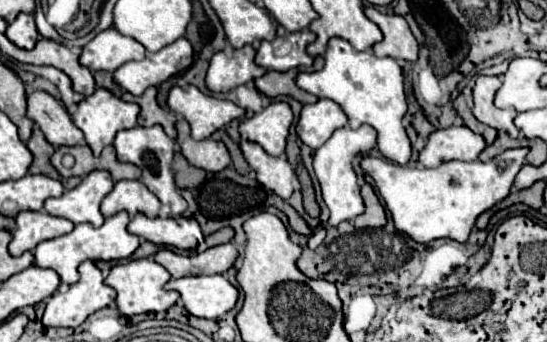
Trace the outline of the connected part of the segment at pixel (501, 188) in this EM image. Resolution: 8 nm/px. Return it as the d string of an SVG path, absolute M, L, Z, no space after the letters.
M527 147L515 148L505 150L489 162L451 160L437 168L407 168L389 160L365 156L361 160L361 168L375 180L375 186L399 232L419 244L427 244L437 238L467 242L475 220L499 200L507 198L515 174L527 163L527 152Z

